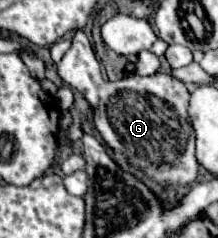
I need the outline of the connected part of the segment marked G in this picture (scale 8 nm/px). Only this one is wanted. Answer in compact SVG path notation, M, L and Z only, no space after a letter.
M83 31L75 33L73 45L57 64L57 72L69 87L83 93L89 101L95 113L95 127L115 155L143 171L163 189L179 189L197 179L199 163L195 159L195 133L187 115L189 91L179 79L167 73L155 73L149 77L127 75L115 83L105 81L93 47Z

